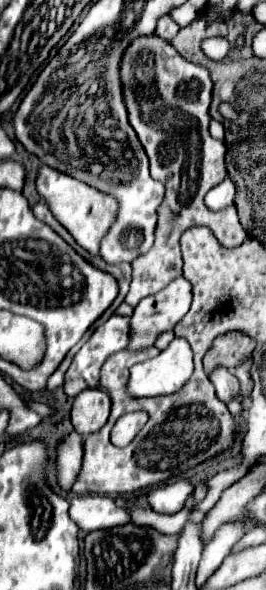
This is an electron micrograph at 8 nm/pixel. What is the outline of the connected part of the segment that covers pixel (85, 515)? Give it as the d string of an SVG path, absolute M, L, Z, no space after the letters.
M74 496L70 500L70 518L84 532L128 522L128 514L116 506L112 496Z

